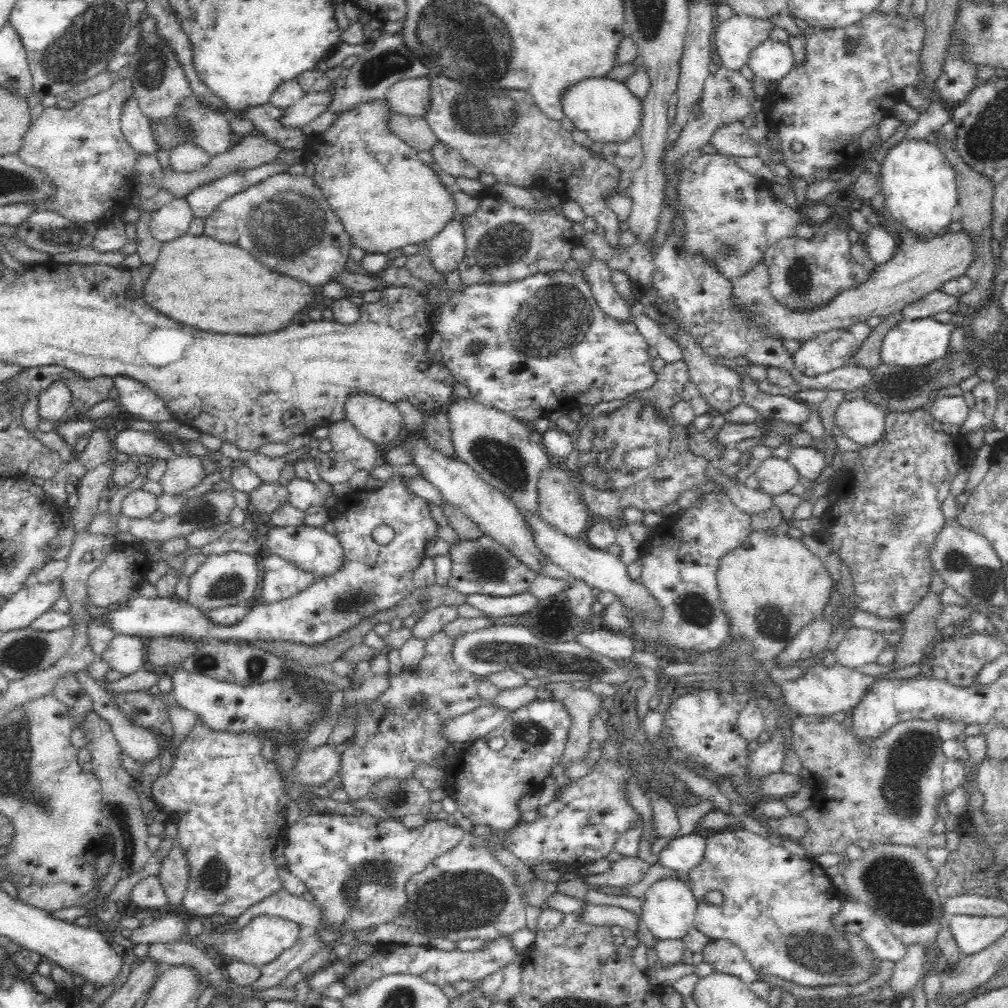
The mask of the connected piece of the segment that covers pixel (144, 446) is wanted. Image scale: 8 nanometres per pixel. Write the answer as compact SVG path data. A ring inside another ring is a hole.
M124 429L116 432L112 445L115 446L115 452L124 452L124 454L150 454L154 456L155 461L168 460L172 457L172 449L168 447L168 441L160 440L160 437L153 434L152 431L144 432L134 429Z

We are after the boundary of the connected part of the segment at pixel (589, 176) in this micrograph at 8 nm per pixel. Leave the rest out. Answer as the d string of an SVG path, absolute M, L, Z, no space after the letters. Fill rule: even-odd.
M439 75L429 80L430 106L424 112L423 119L432 129L439 142L459 150L468 164L475 166L479 172L493 174L502 184L517 187L540 187L551 194L558 194L563 200L571 198L577 202L586 216L595 218L597 224L604 226L604 237L610 247L618 248L618 217L606 207L604 196L616 194L620 171L602 157L596 157L588 144L580 145L572 139L571 132L564 130L560 121L548 118L536 105L534 97L525 90L500 88L470 88L462 85L456 78Z

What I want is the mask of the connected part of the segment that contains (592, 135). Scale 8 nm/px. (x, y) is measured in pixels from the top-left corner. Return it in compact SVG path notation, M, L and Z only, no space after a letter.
M600 76L584 78L562 92L560 105L564 118L570 118L576 129L586 132L590 141L626 142L641 129L643 104L630 93L626 83L614 79Z

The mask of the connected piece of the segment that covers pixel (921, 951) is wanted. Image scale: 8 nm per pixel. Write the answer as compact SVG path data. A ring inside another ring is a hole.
M908 944L904 956L895 962L893 975L889 979L889 983L891 988L894 989L894 992L897 994L897 1000L906 994L909 994L918 984L918 981L922 979L922 975L925 973L926 968L926 954L927 949L925 946L922 946L921 944Z

